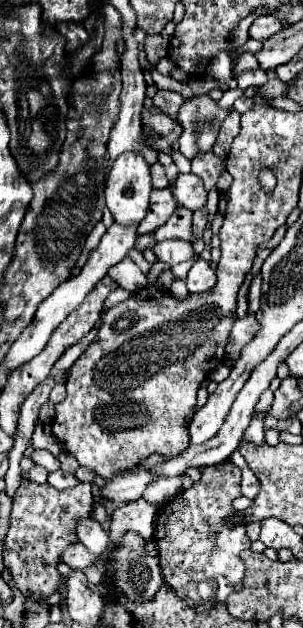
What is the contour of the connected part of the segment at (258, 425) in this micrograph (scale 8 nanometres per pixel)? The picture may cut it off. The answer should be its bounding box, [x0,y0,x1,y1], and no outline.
[245,414,265,444]

